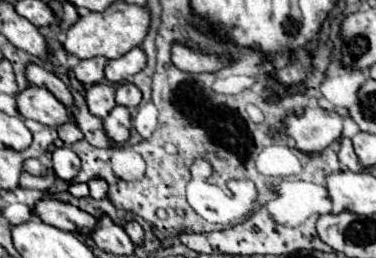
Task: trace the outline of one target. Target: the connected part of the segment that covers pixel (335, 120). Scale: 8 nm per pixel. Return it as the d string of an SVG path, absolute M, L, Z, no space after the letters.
M310 107L300 117L286 117L286 131L298 149L316 153L342 137L342 117L322 107Z

